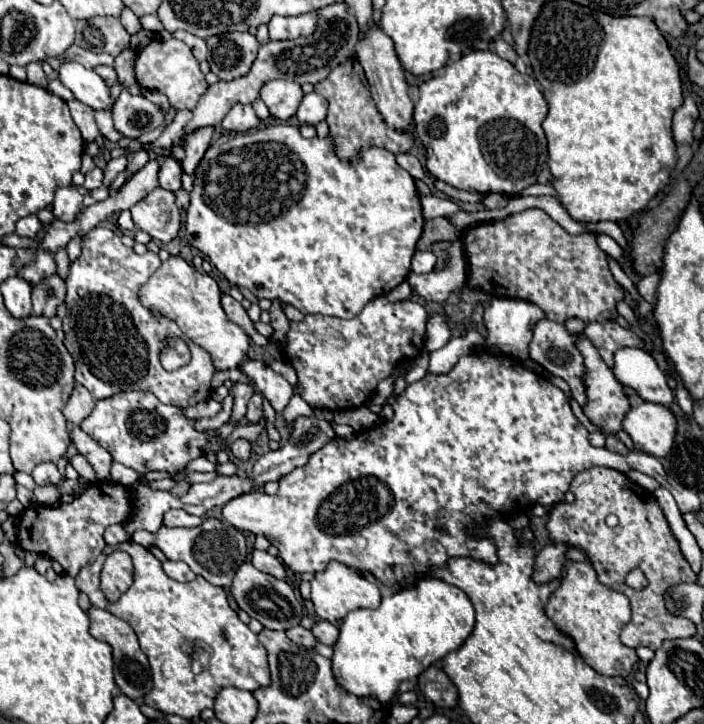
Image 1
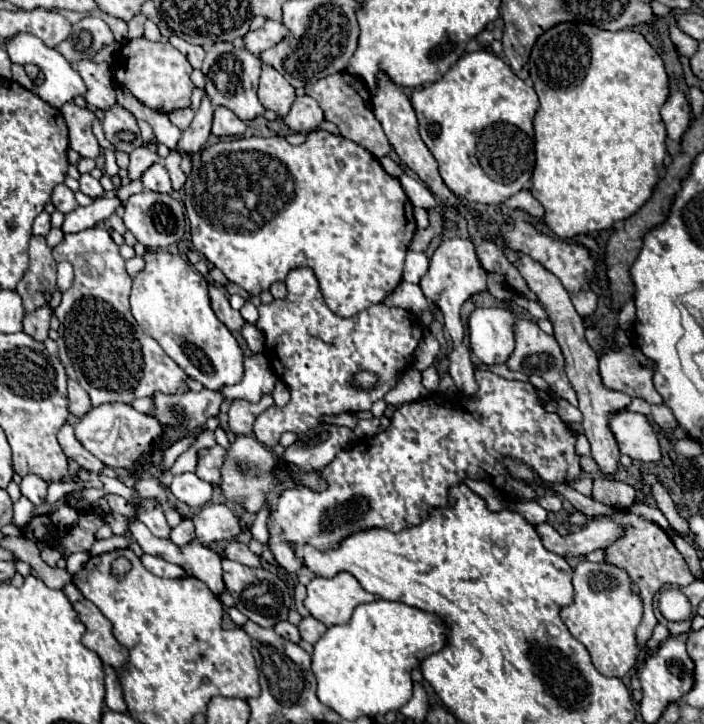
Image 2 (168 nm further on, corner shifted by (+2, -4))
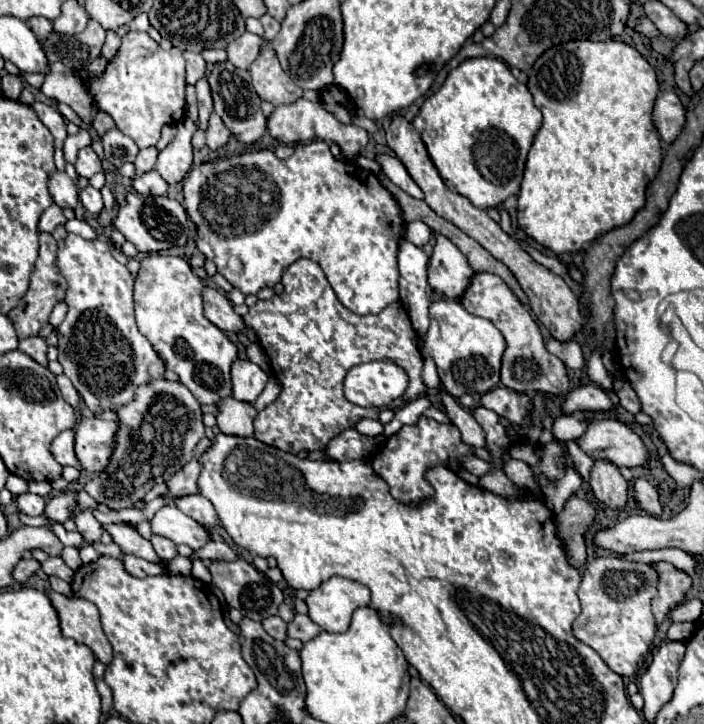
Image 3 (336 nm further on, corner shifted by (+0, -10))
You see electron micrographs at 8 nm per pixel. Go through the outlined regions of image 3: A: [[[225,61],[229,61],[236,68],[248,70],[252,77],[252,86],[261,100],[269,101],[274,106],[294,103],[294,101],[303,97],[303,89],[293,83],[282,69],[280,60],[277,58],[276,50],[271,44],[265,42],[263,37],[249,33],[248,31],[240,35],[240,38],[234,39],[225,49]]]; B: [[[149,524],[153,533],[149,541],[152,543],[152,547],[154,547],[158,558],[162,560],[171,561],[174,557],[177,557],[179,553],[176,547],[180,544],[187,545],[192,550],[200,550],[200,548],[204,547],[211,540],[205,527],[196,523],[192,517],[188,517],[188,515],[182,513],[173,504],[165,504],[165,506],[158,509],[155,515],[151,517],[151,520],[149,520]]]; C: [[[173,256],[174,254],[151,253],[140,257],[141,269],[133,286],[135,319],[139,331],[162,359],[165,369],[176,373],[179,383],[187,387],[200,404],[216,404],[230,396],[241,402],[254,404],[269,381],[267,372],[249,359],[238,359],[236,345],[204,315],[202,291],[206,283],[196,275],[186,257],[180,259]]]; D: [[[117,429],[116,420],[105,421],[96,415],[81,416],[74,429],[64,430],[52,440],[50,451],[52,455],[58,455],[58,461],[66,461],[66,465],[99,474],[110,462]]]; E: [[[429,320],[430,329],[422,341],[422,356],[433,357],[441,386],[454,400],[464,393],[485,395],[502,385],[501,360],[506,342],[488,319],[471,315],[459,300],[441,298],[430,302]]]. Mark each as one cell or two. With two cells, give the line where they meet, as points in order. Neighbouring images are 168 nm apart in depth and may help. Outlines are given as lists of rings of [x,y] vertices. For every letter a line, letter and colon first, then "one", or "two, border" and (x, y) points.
A: two, border (265, 42), (259, 48), (259, 52), (247, 69)
B: two, border (153, 534), (167, 537), (177, 545)
C: two, border (237, 358), (230, 366), (231, 396)
D: two, border (74, 429), (73, 451), (80, 468)
E: one

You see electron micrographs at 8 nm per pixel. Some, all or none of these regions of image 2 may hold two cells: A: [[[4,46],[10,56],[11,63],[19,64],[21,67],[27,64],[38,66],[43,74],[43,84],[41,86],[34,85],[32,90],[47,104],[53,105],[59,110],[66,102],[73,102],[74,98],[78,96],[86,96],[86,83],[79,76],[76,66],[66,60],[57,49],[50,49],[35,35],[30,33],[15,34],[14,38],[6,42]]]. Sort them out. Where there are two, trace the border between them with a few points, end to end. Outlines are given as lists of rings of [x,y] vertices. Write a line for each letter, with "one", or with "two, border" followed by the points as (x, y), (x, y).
A: one

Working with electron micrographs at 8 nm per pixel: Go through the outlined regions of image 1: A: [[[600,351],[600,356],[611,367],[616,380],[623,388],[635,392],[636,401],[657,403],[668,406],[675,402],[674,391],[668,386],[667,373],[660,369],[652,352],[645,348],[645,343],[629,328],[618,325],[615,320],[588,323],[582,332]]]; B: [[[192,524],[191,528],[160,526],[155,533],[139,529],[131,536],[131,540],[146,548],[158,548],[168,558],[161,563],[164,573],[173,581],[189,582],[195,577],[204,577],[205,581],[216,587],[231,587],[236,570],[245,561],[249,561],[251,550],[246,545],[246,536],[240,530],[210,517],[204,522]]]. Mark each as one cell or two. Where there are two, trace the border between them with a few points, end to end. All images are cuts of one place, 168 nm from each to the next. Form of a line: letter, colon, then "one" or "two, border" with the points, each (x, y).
A: two, border (644, 348), (638, 345), (620, 348), (612, 355), (612, 367)
B: two, border (168, 560), (181, 560), (196, 576)

